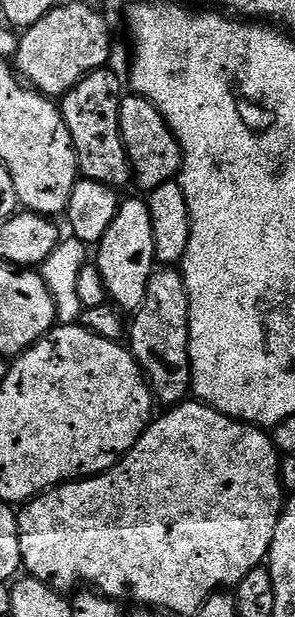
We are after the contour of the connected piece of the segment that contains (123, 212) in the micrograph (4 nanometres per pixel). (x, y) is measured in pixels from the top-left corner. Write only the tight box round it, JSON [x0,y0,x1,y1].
[96,199,156,314]

